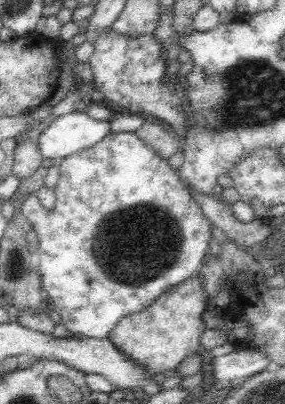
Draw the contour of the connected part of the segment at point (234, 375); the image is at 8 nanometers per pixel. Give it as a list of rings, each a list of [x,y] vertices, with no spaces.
[[[233,351],[230,354],[213,357],[211,373],[213,380],[226,384],[227,382],[243,382],[246,378],[256,375],[268,368],[269,359],[263,351]]]

